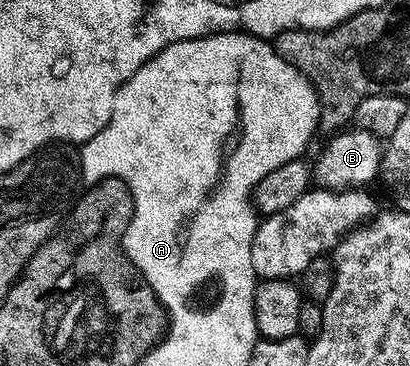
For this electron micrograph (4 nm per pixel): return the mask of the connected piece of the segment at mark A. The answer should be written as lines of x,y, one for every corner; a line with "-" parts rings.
228,32
226,34
209,34
205,38
186,38
166,46
157,56
153,56
121,88
115,93
113,100
113,116
109,116
109,124
97,132
88,142
81,146
81,178
87,184
99,184
109,178
120,178
129,184
133,192
133,221
129,224
129,232
121,239
121,249
128,254
142,274
145,281
153,288
159,301
170,313
179,313
191,298
210,278
216,278
217,294
225,294
227,289
227,306
255,306
255,287
257,277
250,260
251,245
254,242
257,227
257,211
252,205
253,191
269,172
281,168
285,164
304,157
311,137
317,134
319,124
319,98
311,87
311,82
301,71
293,68
284,60
279,51
268,39
257,38
254,34

